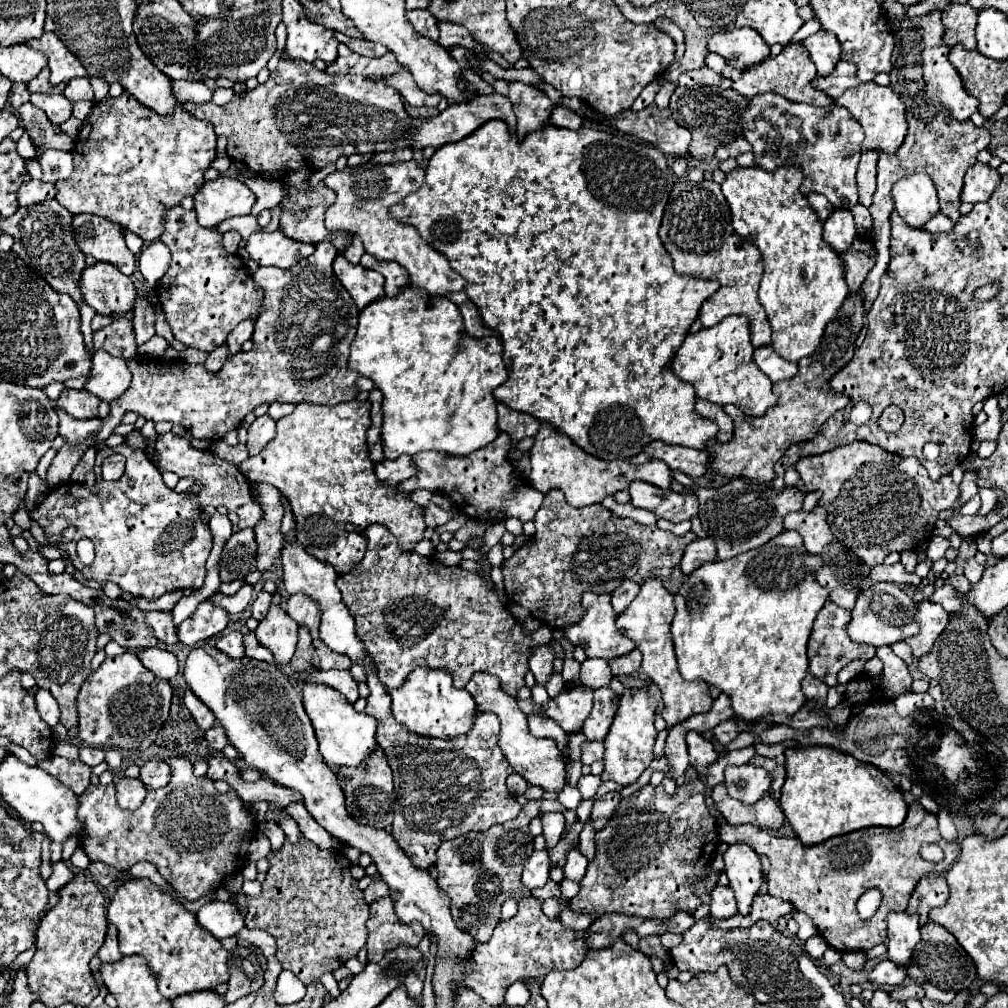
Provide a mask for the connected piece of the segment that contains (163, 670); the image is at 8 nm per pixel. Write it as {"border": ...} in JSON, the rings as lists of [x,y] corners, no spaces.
{"border":[[[159,647],[143,649],[143,651],[139,651],[139,659],[159,679],[173,681],[177,675],[177,669],[179,669],[177,659],[173,653],[165,651],[165,649],[159,649]]]}

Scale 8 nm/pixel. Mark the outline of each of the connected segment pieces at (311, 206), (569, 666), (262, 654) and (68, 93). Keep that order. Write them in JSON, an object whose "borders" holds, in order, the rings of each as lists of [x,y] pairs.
{"borders":[[[[303,183],[301,187],[291,187],[287,189],[289,195],[281,201],[283,203],[283,213],[281,213],[281,229],[285,231],[287,237],[295,239],[295,241],[303,241],[303,243],[321,243],[321,241],[329,241],[337,247],[339,253],[343,253],[343,249],[351,243],[351,233],[347,231],[329,231],[323,225],[323,215],[327,211],[327,207],[335,201],[335,191],[327,189],[323,183],[319,183],[317,187],[309,189],[307,183]]],[[[555,629],[553,637],[560,642],[565,650],[563,662],[562,677],[565,685],[572,684],[578,686],[580,684],[579,673],[581,664],[573,659],[574,647],[572,643],[563,637],[563,632]]],[[[249,633],[245,635],[245,655],[251,657],[251,659],[257,659],[257,661],[265,661],[265,663],[275,663],[273,659],[273,653],[265,647],[261,647],[261,643],[257,641],[255,633]]],[[[81,77],[81,79],[71,79],[63,91],[65,97],[69,97],[69,101],[81,101],[81,99],[93,99],[93,89],[91,89],[91,81],[89,77]]]]}

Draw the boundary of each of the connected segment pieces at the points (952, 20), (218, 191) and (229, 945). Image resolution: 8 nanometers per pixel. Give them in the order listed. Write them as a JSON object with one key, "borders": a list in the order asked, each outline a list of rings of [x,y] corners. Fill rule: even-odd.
{"borders":[[[[949,3],[943,9],[943,27],[945,35],[943,41],[947,47],[961,43],[965,49],[975,49],[975,23],[977,23],[977,9],[959,3]]],[[[227,177],[207,181],[193,199],[201,227],[215,227],[225,219],[249,215],[255,203],[253,191],[243,181]]],[[[237,937],[223,939],[221,945],[229,951],[229,971],[231,971],[225,999],[227,1003],[233,1003],[239,997],[257,991],[263,985],[267,957],[259,947],[253,947],[253,943],[245,943],[243,939]]]]}

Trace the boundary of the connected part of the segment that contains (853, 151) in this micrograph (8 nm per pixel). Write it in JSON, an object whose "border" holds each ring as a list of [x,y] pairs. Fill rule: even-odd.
{"border":[[[763,93],[749,101],[741,127],[745,139],[753,147],[755,163],[761,169],[775,171],[783,165],[799,167],[803,171],[803,195],[809,191],[821,193],[837,209],[851,209],[857,205],[855,173],[861,155],[863,131],[845,107],[835,103],[829,107],[813,107],[787,101],[773,93]]]}

